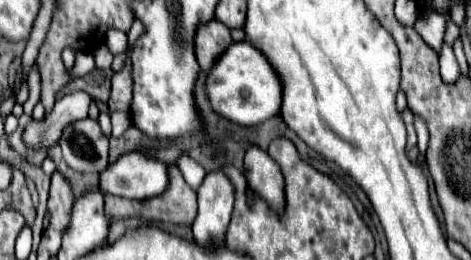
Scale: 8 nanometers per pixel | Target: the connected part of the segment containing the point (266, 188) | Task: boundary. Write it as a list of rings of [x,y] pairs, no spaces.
[[[251,145],[245,153],[245,169],[249,171],[249,187],[271,207],[277,215],[285,209],[285,177],[281,167],[267,151]]]

